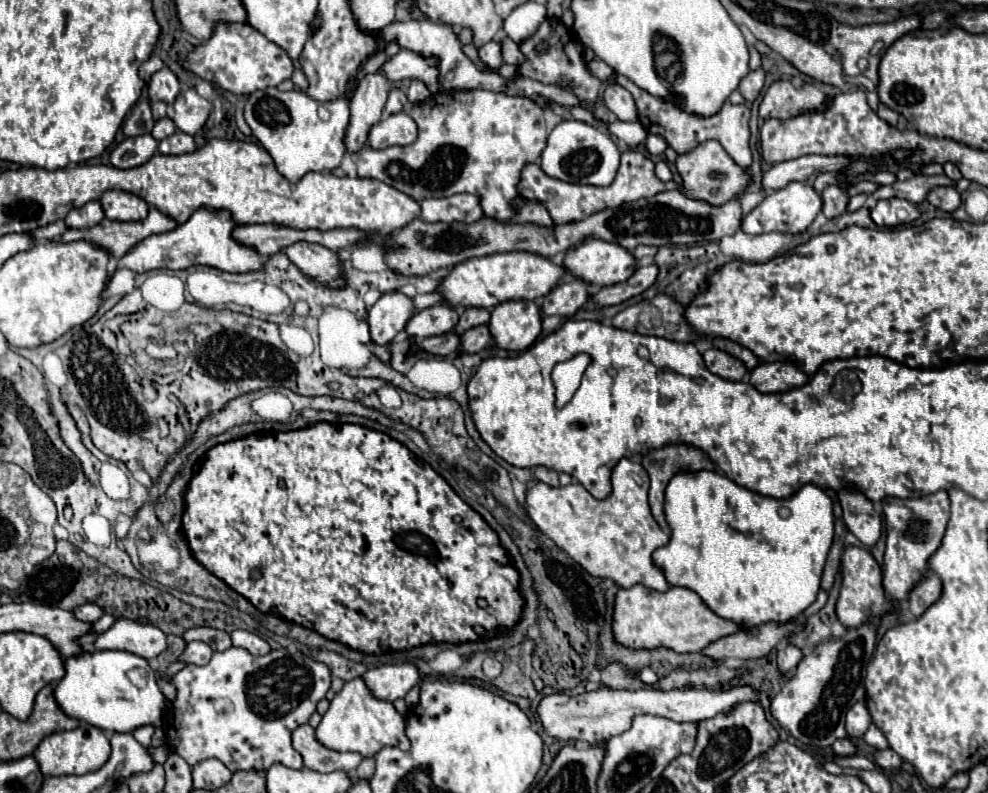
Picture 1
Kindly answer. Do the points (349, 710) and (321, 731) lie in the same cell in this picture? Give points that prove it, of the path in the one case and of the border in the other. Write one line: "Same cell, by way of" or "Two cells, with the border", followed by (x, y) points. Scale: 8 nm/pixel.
Same cell, by way of (344, 724), (323, 730)

